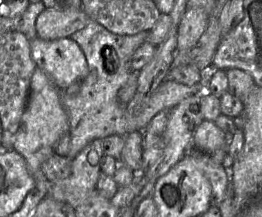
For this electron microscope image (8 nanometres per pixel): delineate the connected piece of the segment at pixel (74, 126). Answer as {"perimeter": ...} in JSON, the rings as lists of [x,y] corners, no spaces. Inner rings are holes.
{"perimeter":[[[89,19],[86,27],[70,36],[83,50],[87,63],[88,75],[82,81],[77,95],[70,96],[61,90],[61,102],[69,118],[69,130],[58,142],[55,153],[73,159],[85,146],[96,139],[104,139],[110,135],[125,136],[135,131],[143,131],[152,119],[163,110],[175,108],[183,99],[196,94],[202,94],[208,89],[208,79],[218,68],[210,65],[210,69],[203,69],[200,83],[187,86],[173,80],[165,80],[160,87],[147,95],[136,109],[126,109],[127,104],[121,104],[117,94],[133,72],[131,59],[135,51],[147,40],[149,31],[142,31],[135,35],[118,35],[107,30],[103,25]],[[104,49],[110,49],[112,56],[103,59]]]}

